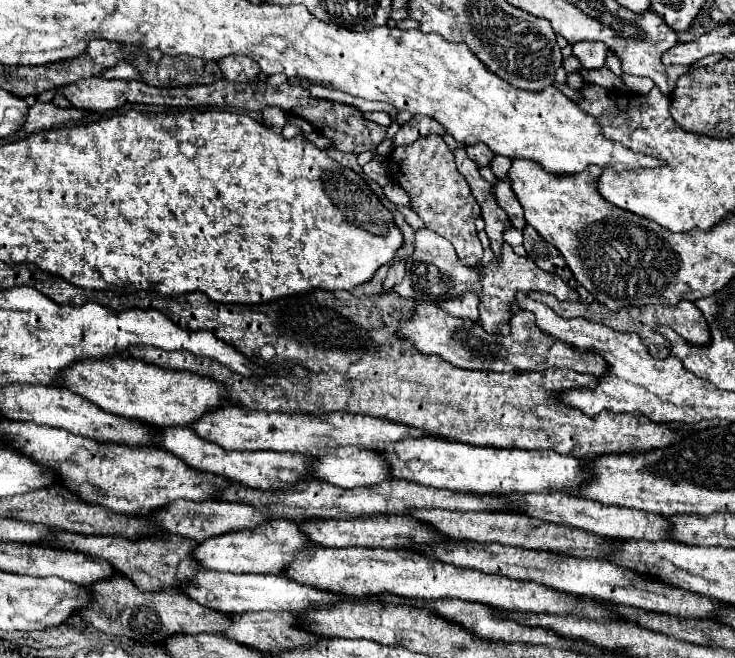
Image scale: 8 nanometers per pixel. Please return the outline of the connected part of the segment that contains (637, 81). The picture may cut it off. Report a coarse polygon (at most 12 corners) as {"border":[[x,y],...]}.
{"border":[[621,75],[623,83],[637,93],[649,93],[655,83],[645,77]]}

